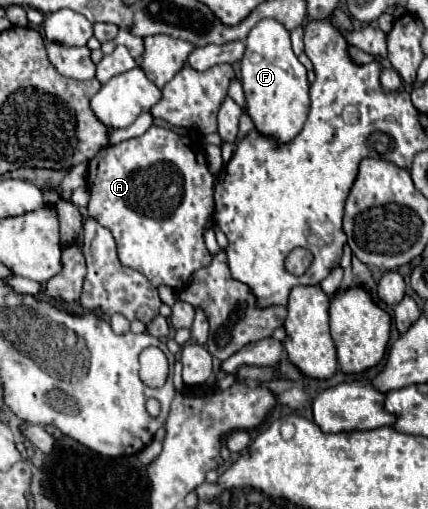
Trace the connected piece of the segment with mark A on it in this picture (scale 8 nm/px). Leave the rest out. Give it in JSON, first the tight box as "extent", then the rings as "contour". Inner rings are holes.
{"extent":[88,125,214,289],"contour":[[[152,125],[142,137],[104,147],[98,157],[88,163],[88,213],[100,225],[110,229],[112,237],[116,239],[118,259],[122,265],[140,271],[154,287],[168,285],[178,289],[196,269],[206,267],[212,259],[202,237],[214,211],[212,187],[214,179],[206,167],[204,147],[188,137],[176,135],[170,129]]]}

